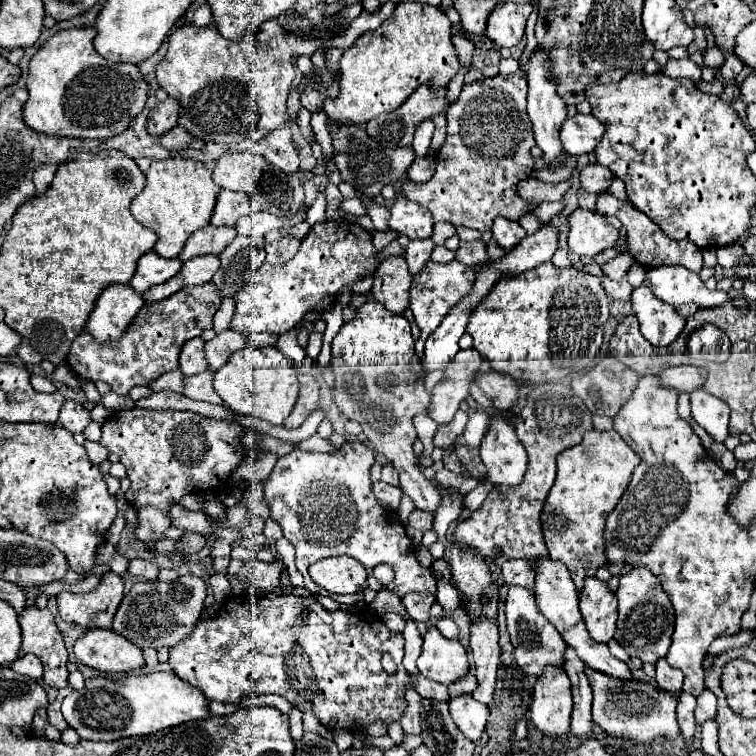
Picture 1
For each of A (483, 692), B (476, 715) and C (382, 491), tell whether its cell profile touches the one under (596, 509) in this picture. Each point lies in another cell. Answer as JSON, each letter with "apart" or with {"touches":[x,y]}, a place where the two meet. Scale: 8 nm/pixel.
{"A":"apart","B":"apart","C":"apart"}

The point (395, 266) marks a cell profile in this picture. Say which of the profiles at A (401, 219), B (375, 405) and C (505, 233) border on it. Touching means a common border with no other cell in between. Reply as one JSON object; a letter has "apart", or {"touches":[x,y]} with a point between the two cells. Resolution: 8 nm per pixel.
{"A":"apart","B":{"touches":[385,306]},"C":"apart"}

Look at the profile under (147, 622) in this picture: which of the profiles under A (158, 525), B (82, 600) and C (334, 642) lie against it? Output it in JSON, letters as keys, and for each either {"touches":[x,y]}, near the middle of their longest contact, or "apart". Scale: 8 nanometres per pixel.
{"A":"apart","B":{"touches":[116,611]},"C":{"touches":[187,636]}}

